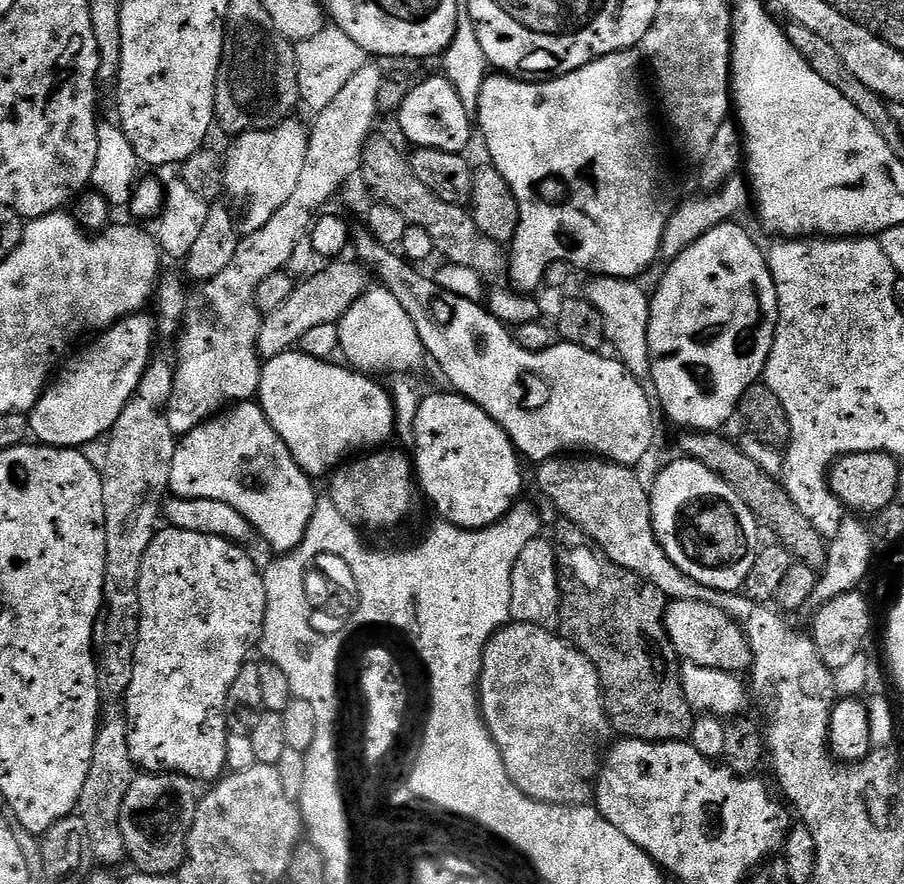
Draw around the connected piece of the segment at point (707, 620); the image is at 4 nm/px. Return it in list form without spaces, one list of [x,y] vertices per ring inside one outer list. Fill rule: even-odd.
[[[677,600],[669,603],[668,611],[664,614],[664,628],[668,632],[668,639],[677,657],[688,659],[689,665],[698,668],[716,668],[720,672],[740,674],[752,667],[751,646],[745,636],[744,629],[733,620],[727,612],[716,608],[713,604],[707,604],[704,600]]]

